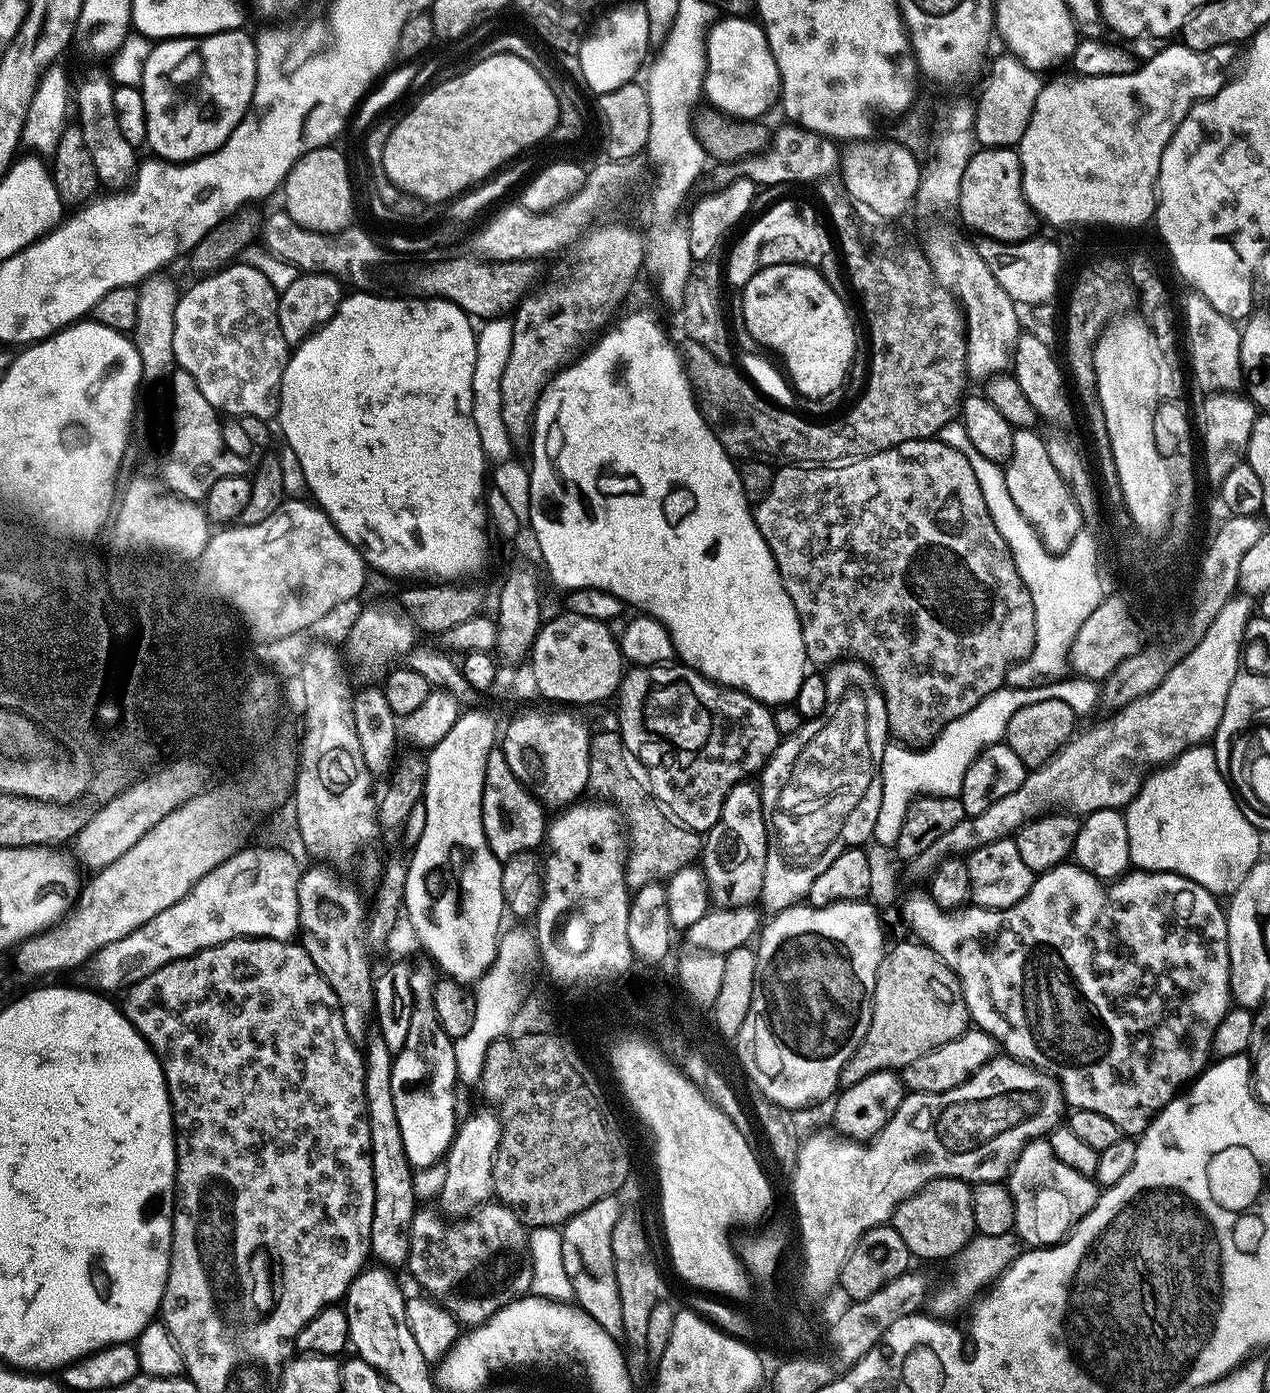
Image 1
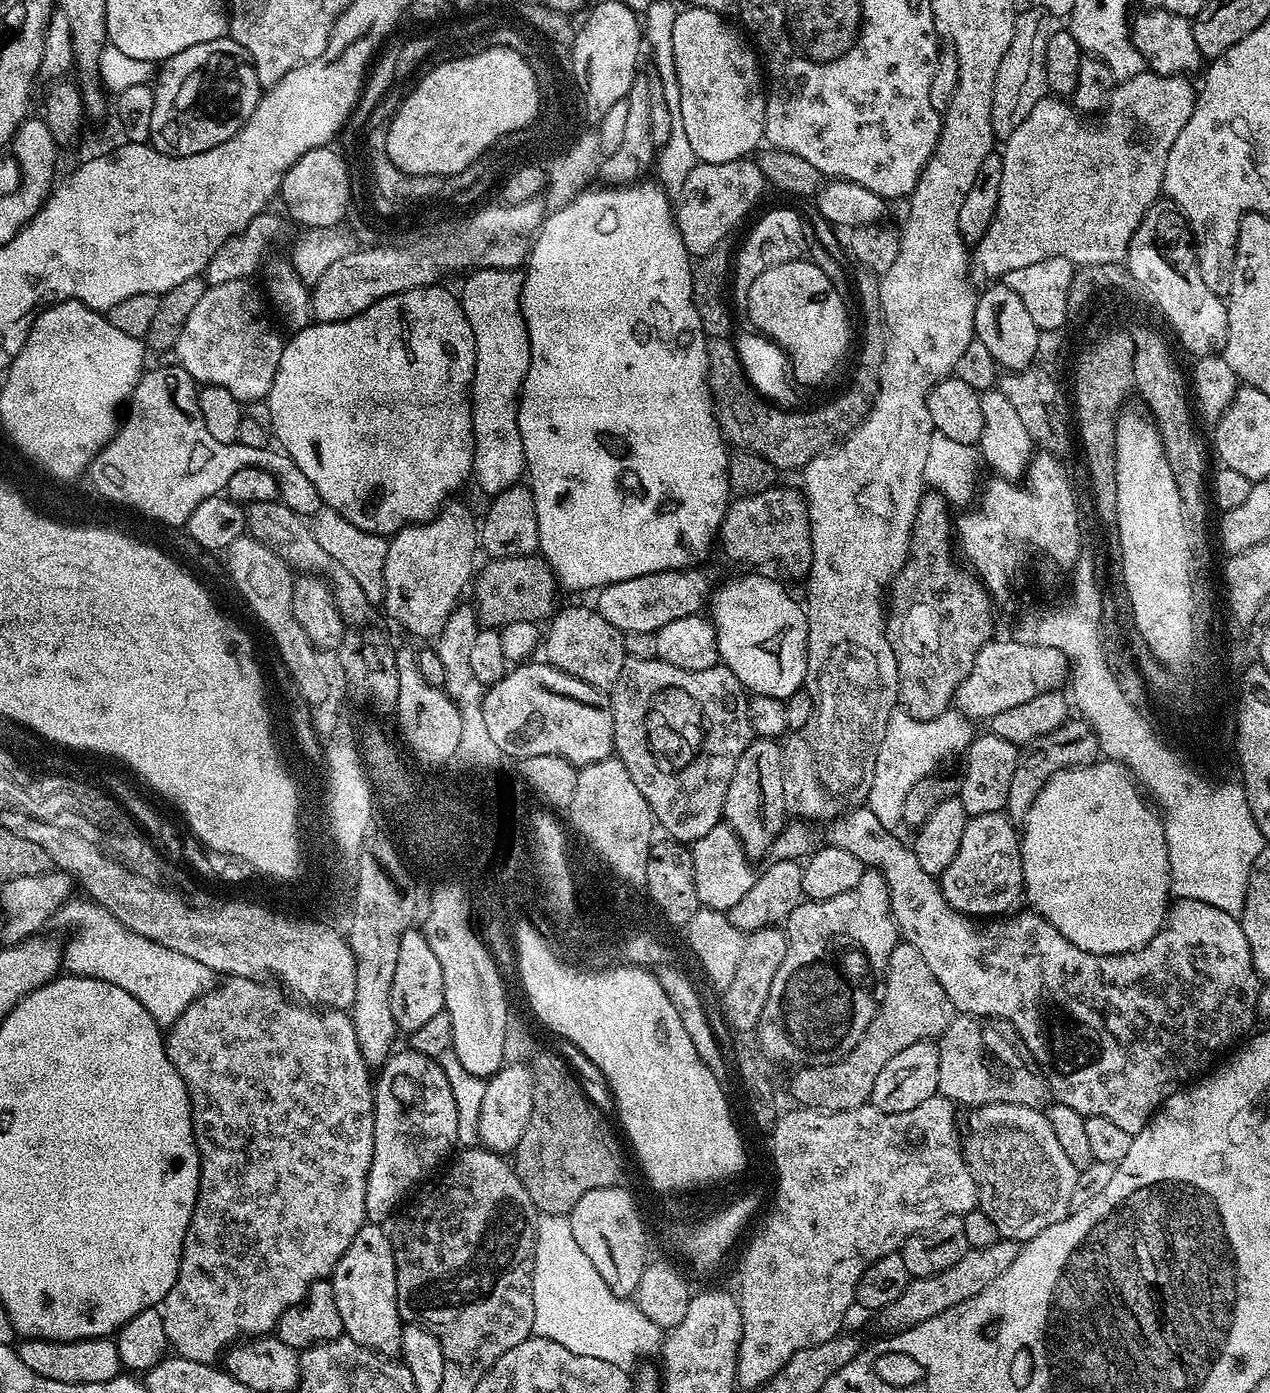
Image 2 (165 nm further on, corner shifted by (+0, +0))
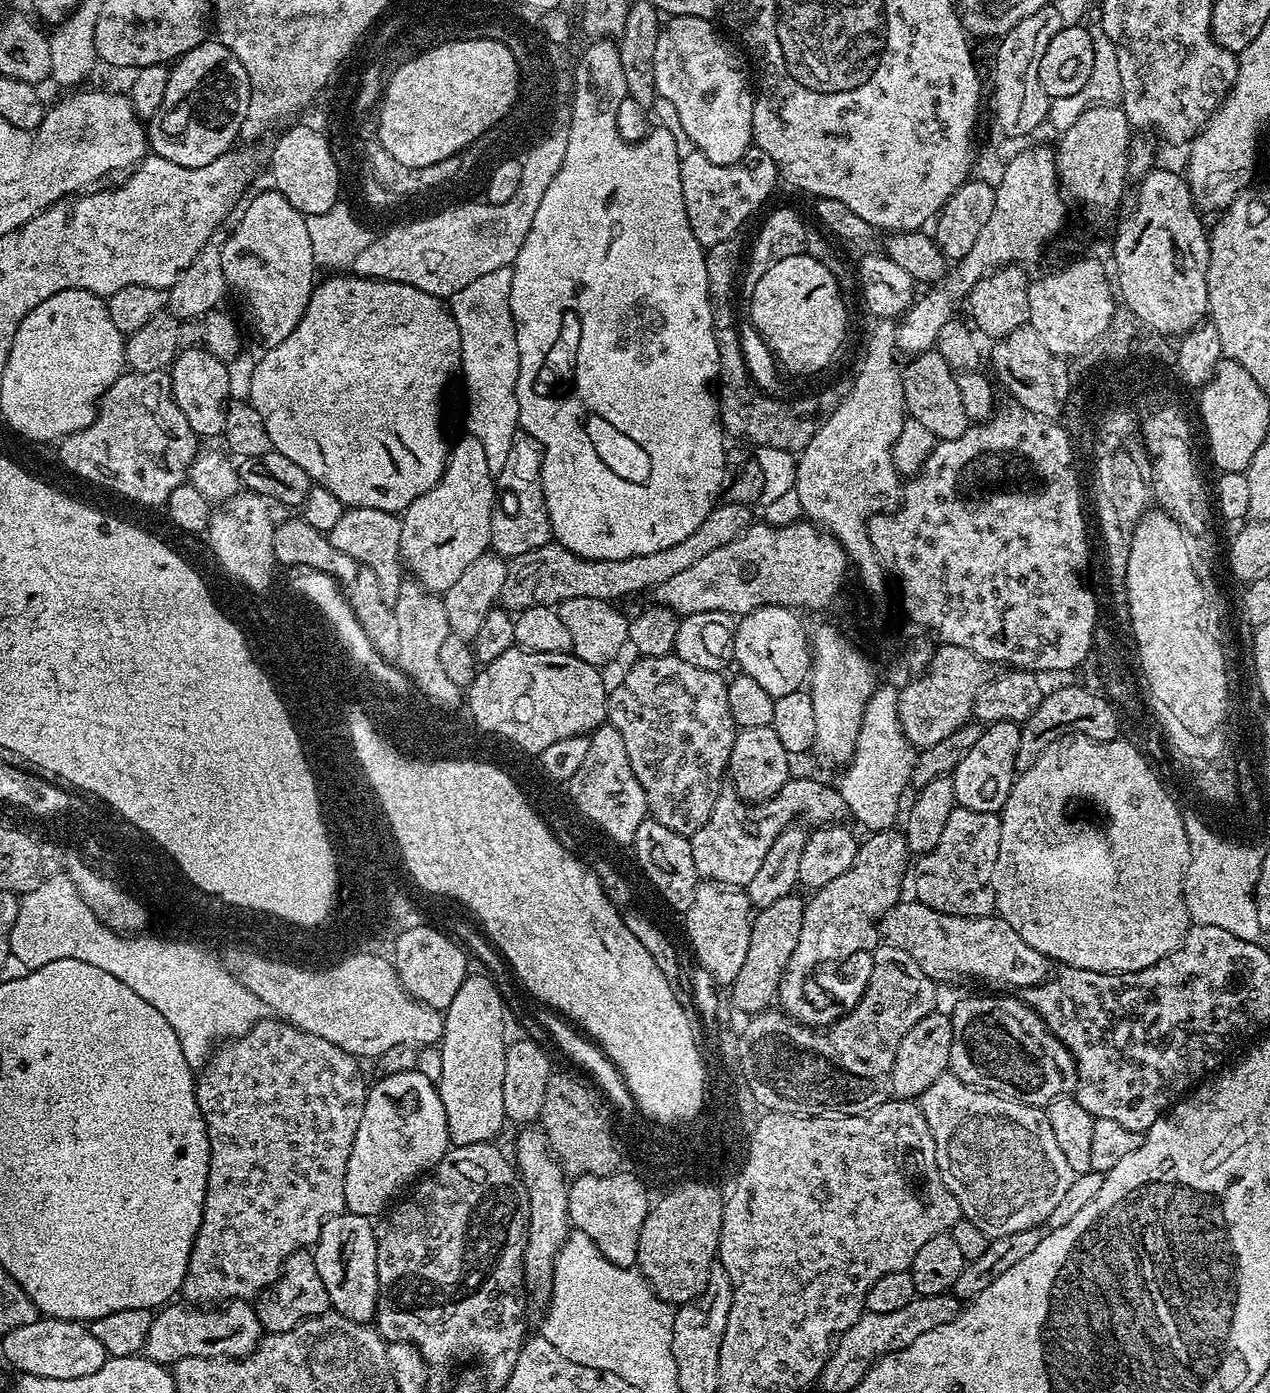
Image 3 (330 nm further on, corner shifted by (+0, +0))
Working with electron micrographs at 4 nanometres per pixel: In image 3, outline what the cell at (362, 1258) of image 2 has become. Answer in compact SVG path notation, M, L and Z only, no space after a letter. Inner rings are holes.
M345 1211L324 1223L320 1238L314 1245L318 1274L322 1274L332 1308L338 1315L359 1324L368 1324L376 1315L378 1278L382 1274L380 1256L376 1252L377 1243L378 1232L373 1221L367 1216L356 1216Z

